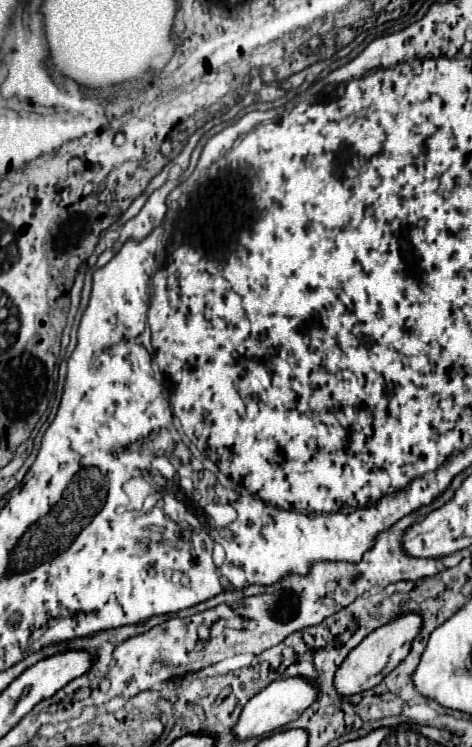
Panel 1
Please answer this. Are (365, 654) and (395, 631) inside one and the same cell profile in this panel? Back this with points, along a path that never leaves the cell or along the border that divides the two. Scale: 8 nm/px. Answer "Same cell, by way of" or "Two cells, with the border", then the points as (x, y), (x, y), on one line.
Same cell, by way of (383, 649)

